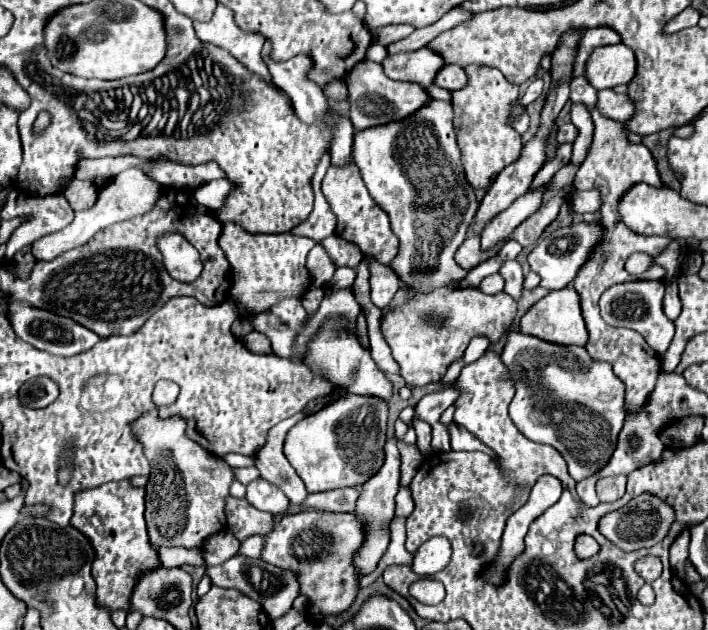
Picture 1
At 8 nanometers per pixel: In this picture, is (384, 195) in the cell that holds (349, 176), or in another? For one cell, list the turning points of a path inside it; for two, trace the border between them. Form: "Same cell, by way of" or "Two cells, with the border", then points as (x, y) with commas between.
Two cells, with the border (351, 161), (359, 168), (364, 184), (370, 191), (372, 198), (376, 201), (376, 204), (384, 212), (388, 213), (392, 230), (400, 241), (399, 248)

